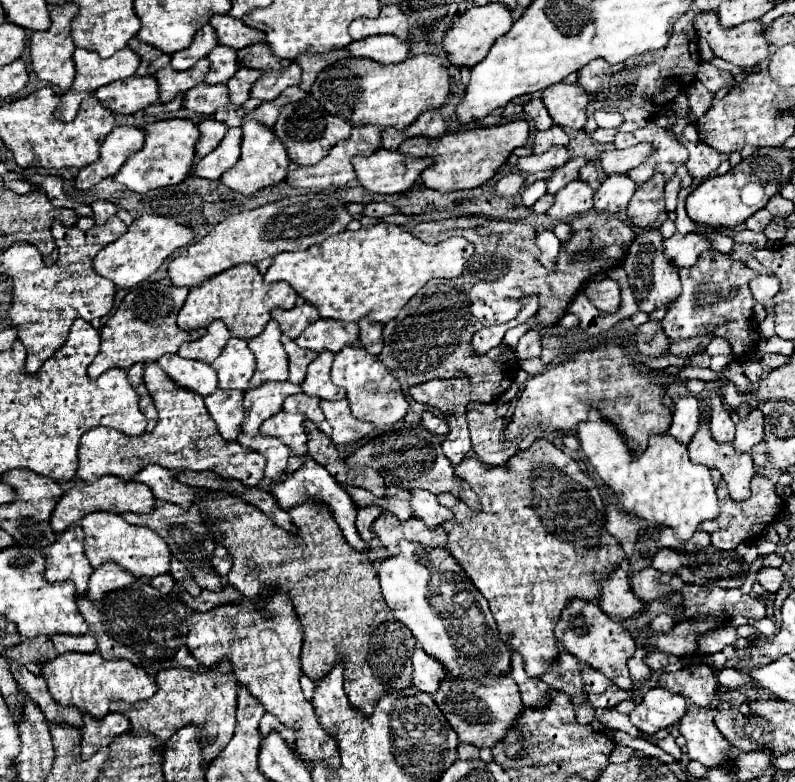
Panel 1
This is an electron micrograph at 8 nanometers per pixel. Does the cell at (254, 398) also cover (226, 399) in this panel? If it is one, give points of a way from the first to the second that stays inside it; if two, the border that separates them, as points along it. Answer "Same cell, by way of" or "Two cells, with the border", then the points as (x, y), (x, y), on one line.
Two cells, with the border (241, 432), (241, 427), (245, 418), (245, 407), (243, 405), (243, 391)

